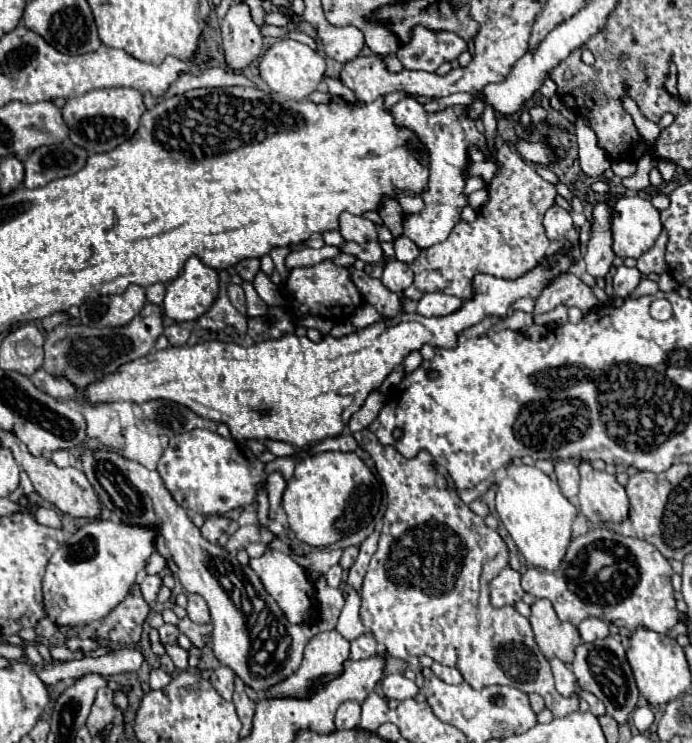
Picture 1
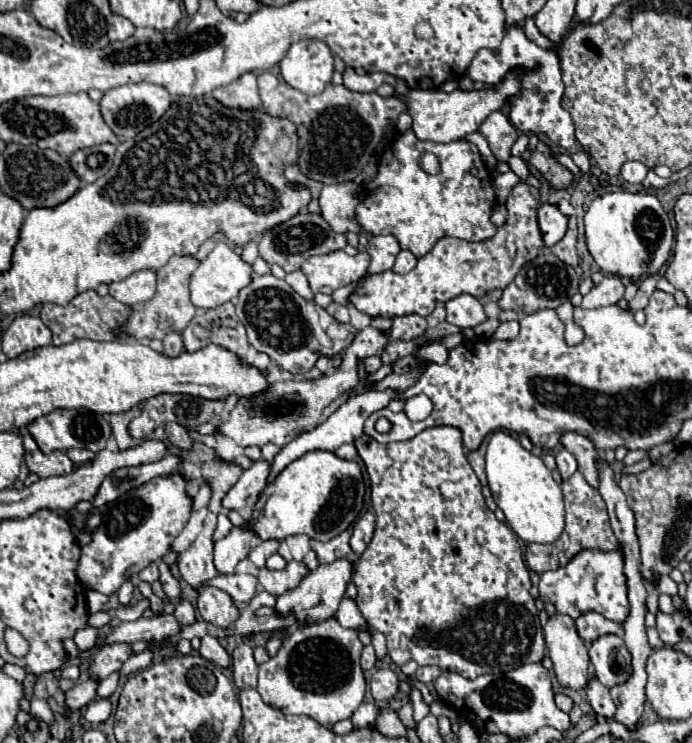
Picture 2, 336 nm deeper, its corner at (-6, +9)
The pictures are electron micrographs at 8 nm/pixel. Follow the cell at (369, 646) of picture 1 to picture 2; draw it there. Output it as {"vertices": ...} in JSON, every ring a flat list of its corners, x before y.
{"vertices":[[365,646,363,654,361,654,361,668,363,670,371,670,375,666,375,662,377,662,377,658,375,658,373,646]]}

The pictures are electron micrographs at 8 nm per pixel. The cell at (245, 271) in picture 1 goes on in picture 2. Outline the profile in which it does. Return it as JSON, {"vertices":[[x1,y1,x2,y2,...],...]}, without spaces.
{"vertices":[[301,210,293,218,285,220,283,224,273,226,271,230,265,230,259,238,259,254,267,264,279,264,285,272,295,272,301,268,303,260,315,254,329,254,335,250,343,250,347,246,347,238,343,234,337,234,331,230,331,226,323,220,321,214,311,214,307,210]]}

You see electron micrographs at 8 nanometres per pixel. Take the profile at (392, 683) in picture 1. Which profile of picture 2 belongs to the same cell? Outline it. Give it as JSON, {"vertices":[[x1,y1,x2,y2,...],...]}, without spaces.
{"vertices":[[389,668,377,670,371,678,371,684,369,684,371,696,375,698,375,702,391,700,397,694,397,686,399,686,399,678]]}

